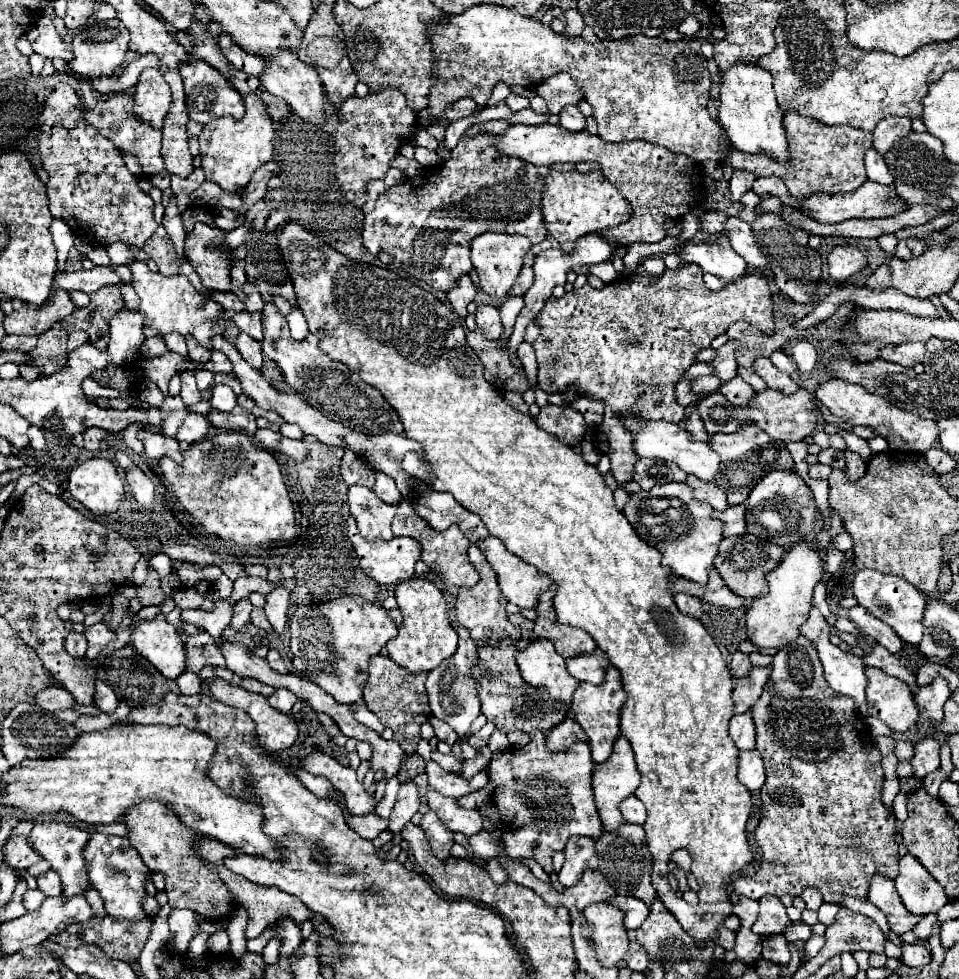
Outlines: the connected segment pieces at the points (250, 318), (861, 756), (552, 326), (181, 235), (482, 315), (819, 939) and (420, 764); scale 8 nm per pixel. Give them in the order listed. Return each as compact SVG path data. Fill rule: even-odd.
M237 312L233 314L233 322L241 332L247 332L255 340L263 340L261 332L261 314L259 312Z
M799 636L797 640L793 640L791 644L783 646L775 656L773 656L773 670L771 676L763 688L761 698L753 704L751 708L751 716L757 728L757 750L763 756L765 762L765 770L767 770L767 780L761 788L761 818L759 818L759 826L755 830L755 840L757 846L763 852L763 862L759 864L757 872L753 876L747 878L735 878L733 880L733 892L737 896L747 896L751 900L759 900L761 896L801 896L801 892L805 888L817 888L823 896L823 902L831 902L831 904L843 904L845 896L853 896L859 900L867 898L867 888L869 888L869 880L875 874L887 876L887 878L895 878L899 872L899 852L897 852L897 842L895 842L895 818L891 816L889 806L883 804L883 768L881 768L881 754L875 748L871 734L867 730L867 726L863 726L863 722L859 718L855 718L855 704L853 700L849 700L849 696L843 696L835 690L831 690L823 678L823 668L821 668L821 660L815 652L815 646Z
M687 264L683 268L677 268L677 270L665 270L665 274L659 278L659 280L651 280L651 278L645 278L645 276L619 276L617 280L605 284L605 288L597 290L597 288L591 288L589 284L585 284L583 288L573 288L569 292L565 292L561 298L547 298L545 306L541 308L539 316L535 318L535 322L541 326L541 334L539 338L535 340L533 348L537 352L537 362L539 362L539 388L547 394L553 394L553 392L563 392L569 384L577 384L581 388L581 392L587 396L587 398L597 398L597 400L605 400L607 402L607 412L605 412L605 418L603 418L603 424L599 428L595 428L595 440L597 440L597 446L603 454L609 456L611 460L611 472L615 476L615 480L619 484L625 484L629 480L633 480L633 466L635 462L639 460L639 456L635 456L633 452L633 446L631 446L631 432L627 432L623 428L623 422L621 418L629 412L645 418L645 420L667 420L667 422L681 422L685 418L685 408L677 404L675 400L675 384L681 380L683 372L695 362L695 354L701 350L701 348L707 348L711 346L711 342L717 336L726 333L727 328L739 320L759 328L763 334L773 334L775 332L775 326L773 326L773 300L771 300L771 288L769 288L769 280L767 276L759 276L759 272L747 272L747 276L743 276L743 280L739 280L739 284L725 284L721 290L709 290L703 282L703 274L701 274L701 268L697 264ZM615 410L623 410L621 416L615 414Z
M175 194L171 196L171 202L169 202L169 206L165 208L165 214L163 214L163 228L167 230L167 234L169 234L169 238L173 240L173 244L175 244L175 250L177 250L177 254L183 258L183 242L185 242L185 228L183 228L183 224L181 224L181 214L179 214L179 210L177 210L177 204L175 204Z
M487 304L479 306L475 312L475 320L489 340L497 340L499 334L503 332L503 326L499 322L499 308L495 306L487 306Z
M811 936L807 942L805 942L805 948L803 948L803 960L811 960L825 944L825 938L823 936Z
M411 754L411 756L403 758L403 764L399 766L397 778L399 778L399 782L405 782L409 778L413 780L421 772L425 772L425 760L419 754Z

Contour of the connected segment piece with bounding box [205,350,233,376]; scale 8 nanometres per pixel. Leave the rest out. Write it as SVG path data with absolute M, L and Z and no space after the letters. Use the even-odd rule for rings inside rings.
M213 352L211 360L205 364L205 370L211 370L211 372L221 372L221 374L227 374L227 376L233 376L233 370L231 370L231 362L227 360L227 356L223 352Z

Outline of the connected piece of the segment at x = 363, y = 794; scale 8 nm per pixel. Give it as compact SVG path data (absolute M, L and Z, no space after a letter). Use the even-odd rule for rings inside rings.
M315 752L305 762L303 768L311 774L321 774L331 780L333 788L337 788L345 796L345 806L351 814L369 814L375 810L373 796L363 788L363 784L357 780L355 770L349 766L341 766L337 760Z

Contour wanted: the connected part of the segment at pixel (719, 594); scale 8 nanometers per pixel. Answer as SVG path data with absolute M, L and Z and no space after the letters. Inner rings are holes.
M711 570L709 572L709 580L705 586L701 584L695 584L695 582L689 582L689 580L683 580L683 578L677 578L677 576L671 576L671 592L677 594L677 592L685 592L685 594L691 594L691 596L697 596L699 600L705 600L705 602L711 602L715 606L725 606L725 608L741 608L745 606L745 600L737 594L733 594L721 580L721 576L717 574L717 570Z

